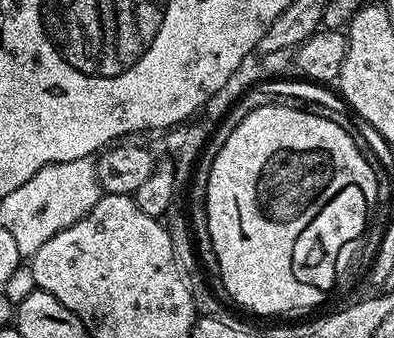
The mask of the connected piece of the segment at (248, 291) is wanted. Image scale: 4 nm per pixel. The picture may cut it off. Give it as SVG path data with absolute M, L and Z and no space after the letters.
M278 102L267 106L259 106L259 110L251 110L239 126L235 126L231 138L223 142L223 150L215 154L215 162L211 166L211 174L205 187L205 213L211 246L215 250L217 272L221 276L221 284L225 292L241 308L249 312L258 312L261 316L281 316L284 312L297 312L300 308L313 308L321 304L333 292L333 287L339 284L335 274L335 266L346 253L345 248L353 245L365 233L368 220L378 206L376 175L367 164L361 153L362 145L355 139L354 133L348 127L341 127L328 115L316 111L304 112L301 106L289 102Z

